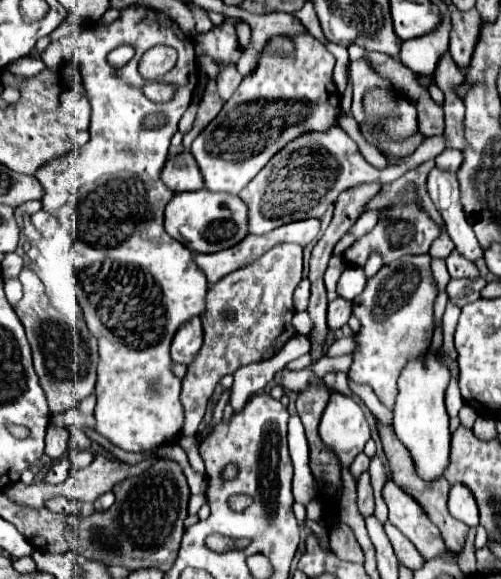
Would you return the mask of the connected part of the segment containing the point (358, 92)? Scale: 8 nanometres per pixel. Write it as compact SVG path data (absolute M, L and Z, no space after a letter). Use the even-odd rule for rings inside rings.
M360 58L356 62L350 62L350 74L352 74L352 116L356 118L356 122L366 122L368 116L364 112L364 106L362 106L362 96L366 92L366 88L372 88L372 86L390 86L388 80L380 78L368 64L366 58Z

